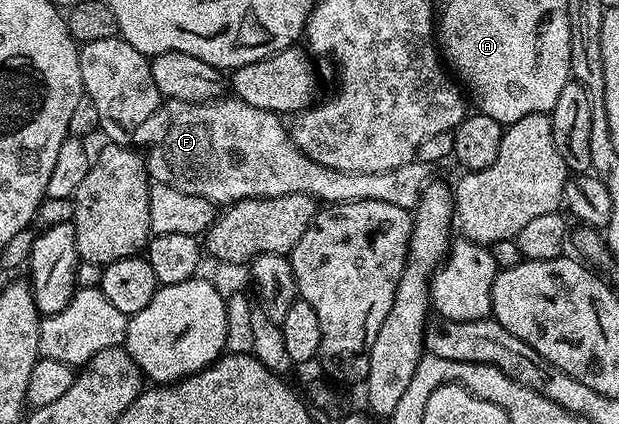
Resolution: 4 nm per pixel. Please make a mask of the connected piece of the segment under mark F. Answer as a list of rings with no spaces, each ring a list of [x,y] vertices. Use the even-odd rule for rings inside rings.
[[[222,96],[211,102],[170,101],[165,107],[158,107],[133,134],[135,138],[142,138],[145,143],[150,144],[149,154],[146,153],[145,159],[153,182],[179,188],[179,192],[187,192],[191,196],[203,196],[214,204],[232,204],[248,198],[306,194],[321,204],[383,200],[383,204],[395,204],[395,208],[410,212],[417,209],[421,193],[431,181],[430,163],[414,160],[387,172],[343,172],[327,168],[308,158],[293,143],[286,123],[281,122],[284,121],[280,114],[255,108],[236,96]]]

